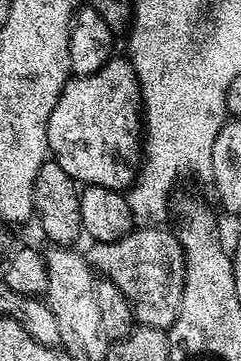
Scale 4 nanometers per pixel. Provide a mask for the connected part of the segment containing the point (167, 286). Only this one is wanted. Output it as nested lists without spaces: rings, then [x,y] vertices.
[[[140,228],[123,236],[121,240],[93,243],[92,249],[86,252],[86,259],[103,279],[113,283],[132,308],[132,315],[137,325],[145,328],[162,328],[168,330],[175,322],[179,310],[184,286],[184,252],[183,247],[171,231],[163,232],[160,228]]]

